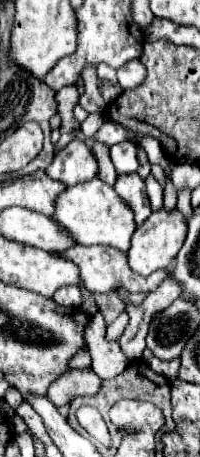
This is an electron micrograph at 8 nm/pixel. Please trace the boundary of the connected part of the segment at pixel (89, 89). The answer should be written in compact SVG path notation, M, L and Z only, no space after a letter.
M87 67L87 69L83 71L83 81L85 81L85 93L81 95L81 107L87 109L89 113L102 112L107 104L100 94L99 87L97 87L95 67Z

